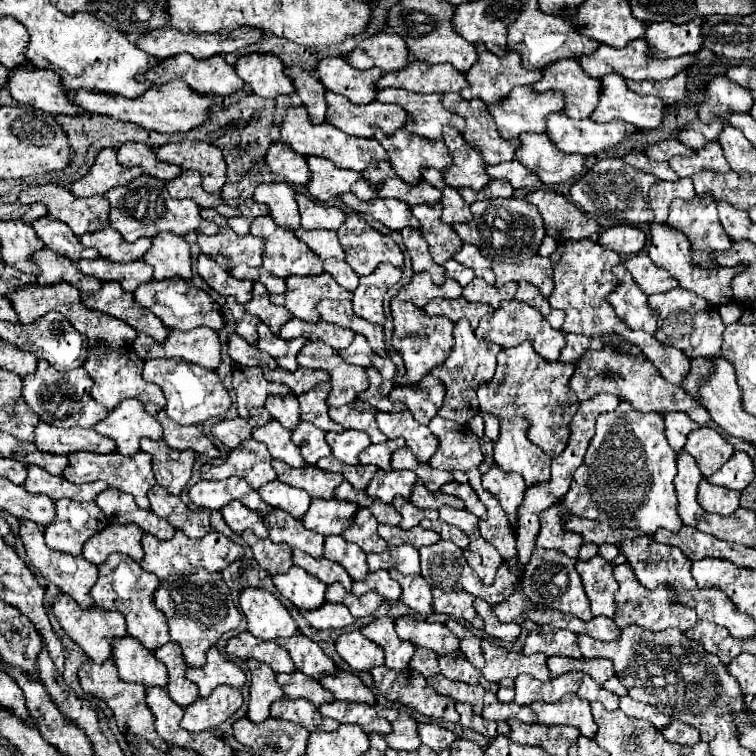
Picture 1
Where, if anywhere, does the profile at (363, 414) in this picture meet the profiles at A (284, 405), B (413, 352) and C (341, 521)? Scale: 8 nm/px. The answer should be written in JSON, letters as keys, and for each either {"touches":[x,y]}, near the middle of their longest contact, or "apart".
{"A":"apart","B":"apart","C":"apart"}

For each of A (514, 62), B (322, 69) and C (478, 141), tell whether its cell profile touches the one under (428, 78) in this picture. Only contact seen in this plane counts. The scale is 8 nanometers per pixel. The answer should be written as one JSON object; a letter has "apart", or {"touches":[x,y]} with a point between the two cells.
{"A":{"touches":[466,81]},"B":{"touches":[377,81]},"C":{"touches":[451,91]}}

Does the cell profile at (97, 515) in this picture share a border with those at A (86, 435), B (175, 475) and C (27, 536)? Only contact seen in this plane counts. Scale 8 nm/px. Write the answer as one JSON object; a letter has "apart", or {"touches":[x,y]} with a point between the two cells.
{"A":"apart","B":"apart","C":{"touches":[57,550]}}

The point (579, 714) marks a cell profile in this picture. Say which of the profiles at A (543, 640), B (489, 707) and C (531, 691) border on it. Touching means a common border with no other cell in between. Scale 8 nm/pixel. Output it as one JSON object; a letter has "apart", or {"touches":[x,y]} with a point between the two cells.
{"A":"apart","B":{"touches":[533,711]},"C":{"touches":[551,702]}}

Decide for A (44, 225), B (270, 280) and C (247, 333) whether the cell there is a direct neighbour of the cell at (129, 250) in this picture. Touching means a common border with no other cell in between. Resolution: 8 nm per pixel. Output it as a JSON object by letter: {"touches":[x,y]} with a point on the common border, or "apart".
{"A":{"touches":[84,246]},"B":"apart","C":"apart"}

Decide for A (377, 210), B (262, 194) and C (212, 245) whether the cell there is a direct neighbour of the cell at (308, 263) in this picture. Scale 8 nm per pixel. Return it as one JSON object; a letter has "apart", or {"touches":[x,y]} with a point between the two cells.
{"A":"apart","B":{"touches":[279,224]},"C":{"touches":[263,246]}}

